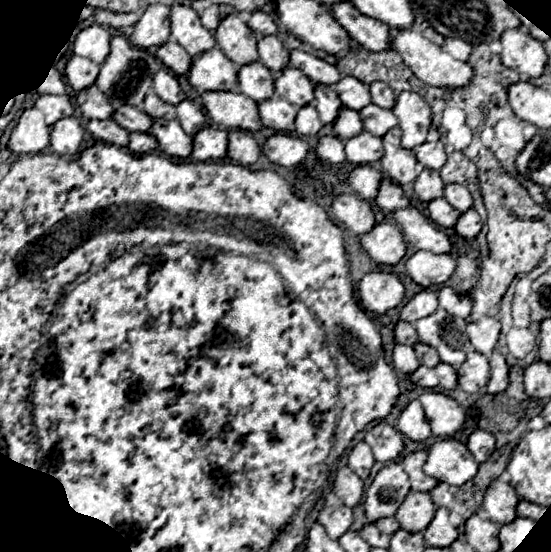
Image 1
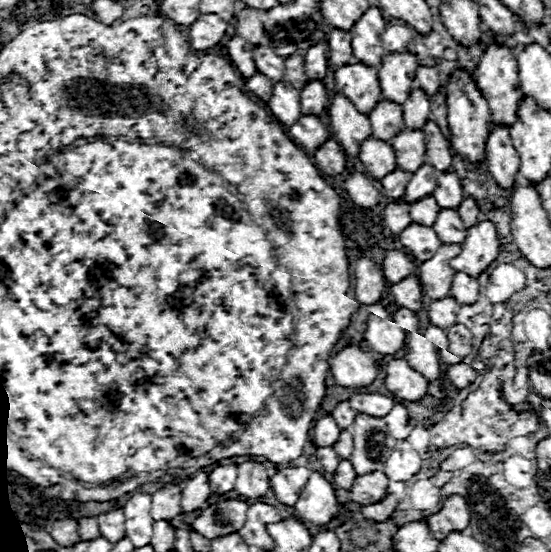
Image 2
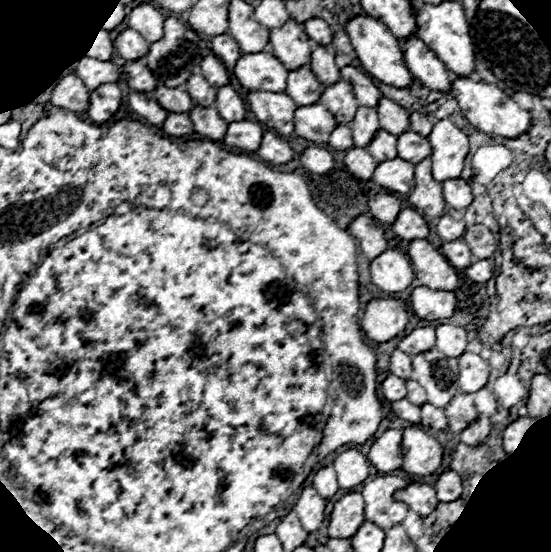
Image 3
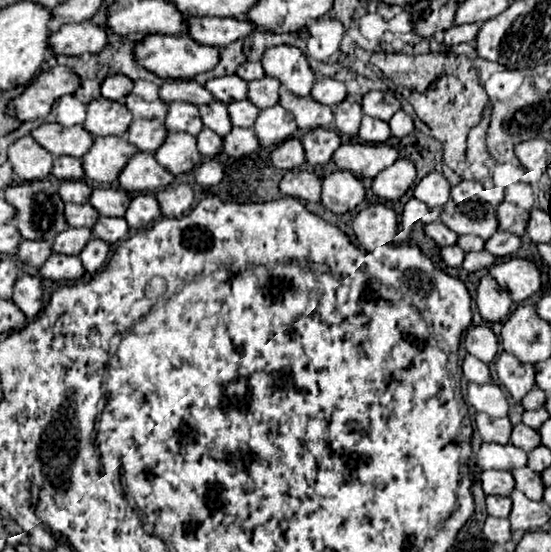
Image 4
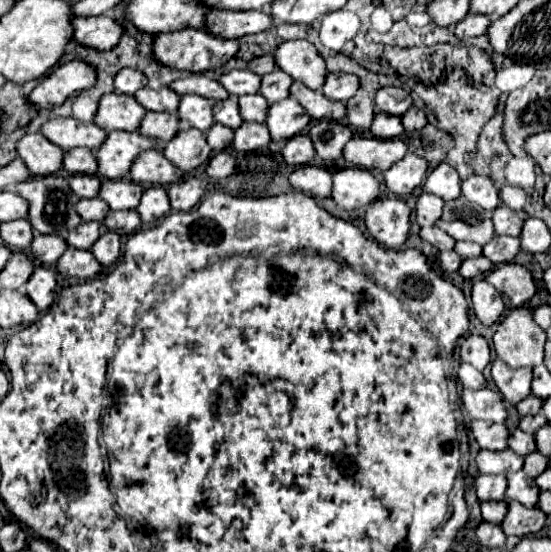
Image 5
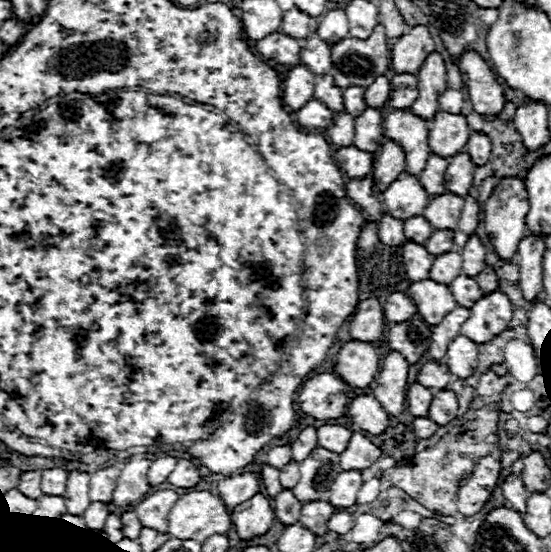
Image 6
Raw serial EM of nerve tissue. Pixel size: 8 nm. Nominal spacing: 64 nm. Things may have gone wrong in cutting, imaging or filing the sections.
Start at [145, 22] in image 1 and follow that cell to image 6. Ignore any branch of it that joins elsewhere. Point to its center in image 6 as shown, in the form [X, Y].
[407, 55]

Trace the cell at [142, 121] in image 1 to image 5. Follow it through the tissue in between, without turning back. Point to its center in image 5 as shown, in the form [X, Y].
[83, 237]

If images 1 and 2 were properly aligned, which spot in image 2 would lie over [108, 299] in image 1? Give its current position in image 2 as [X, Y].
[127, 177]

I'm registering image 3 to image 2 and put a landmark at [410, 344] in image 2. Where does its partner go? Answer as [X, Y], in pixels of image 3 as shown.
[417, 266]

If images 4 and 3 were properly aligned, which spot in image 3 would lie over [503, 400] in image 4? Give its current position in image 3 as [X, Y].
[322, 526]

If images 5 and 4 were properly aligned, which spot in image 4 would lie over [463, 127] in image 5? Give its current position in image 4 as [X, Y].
[455, 132]

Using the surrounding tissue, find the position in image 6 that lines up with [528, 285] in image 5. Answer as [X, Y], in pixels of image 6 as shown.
[251, 528]

